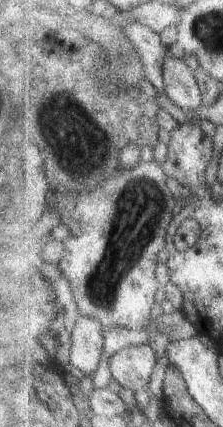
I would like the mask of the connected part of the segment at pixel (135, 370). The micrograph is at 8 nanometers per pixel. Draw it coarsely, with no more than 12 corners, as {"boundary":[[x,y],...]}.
{"boundary":[[147,343],[118,351],[109,369],[121,388],[148,388],[158,363]]}

